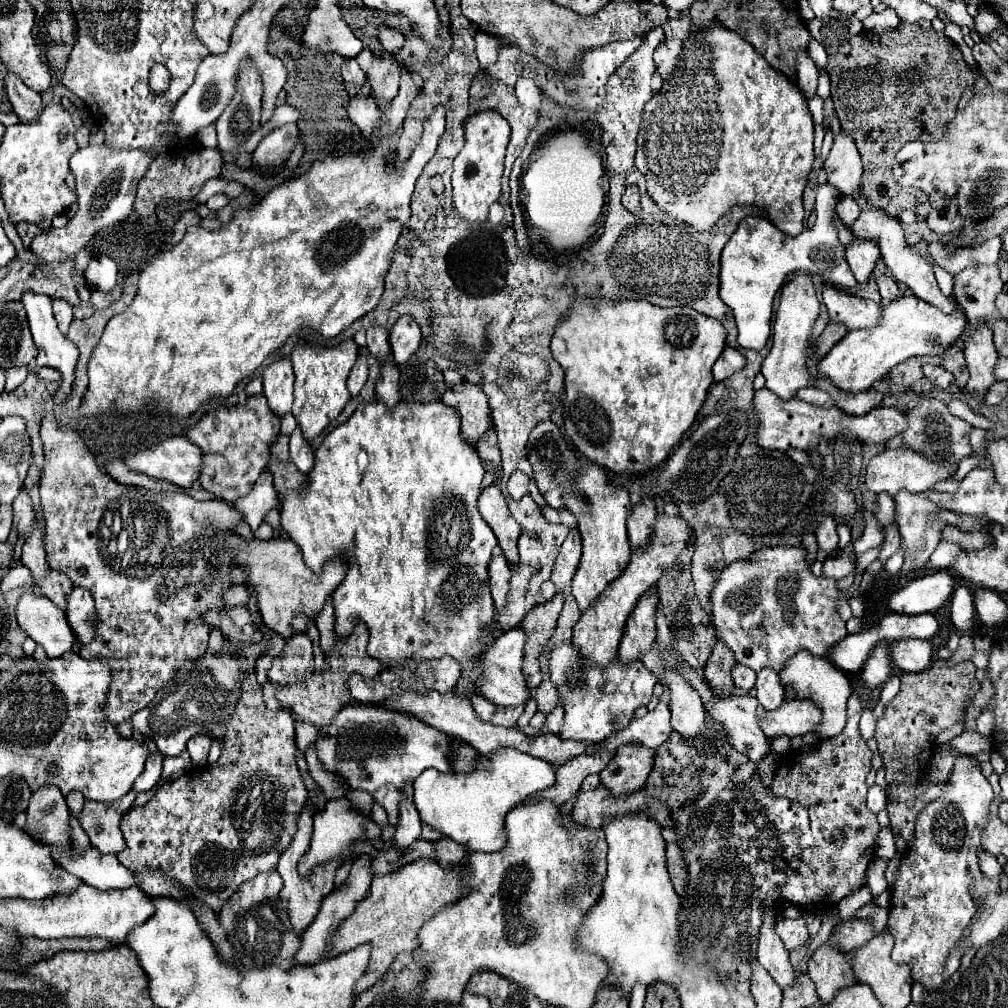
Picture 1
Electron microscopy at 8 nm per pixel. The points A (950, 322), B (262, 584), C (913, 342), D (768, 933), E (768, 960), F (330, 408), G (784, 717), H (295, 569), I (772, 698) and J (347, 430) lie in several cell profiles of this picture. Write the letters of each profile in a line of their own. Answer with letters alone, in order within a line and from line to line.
A C
B H
D E
F
G
I
J

